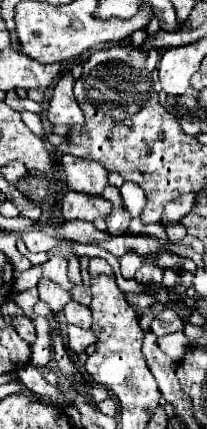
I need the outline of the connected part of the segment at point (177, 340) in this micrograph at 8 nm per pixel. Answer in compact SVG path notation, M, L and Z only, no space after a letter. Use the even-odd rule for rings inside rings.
M175 331L171 335L163 335L163 337L157 339L157 343L159 349L165 355L169 355L173 361L177 361L177 363L185 357L185 353L191 347L191 343L189 343L189 339L187 339L187 335L183 331Z

